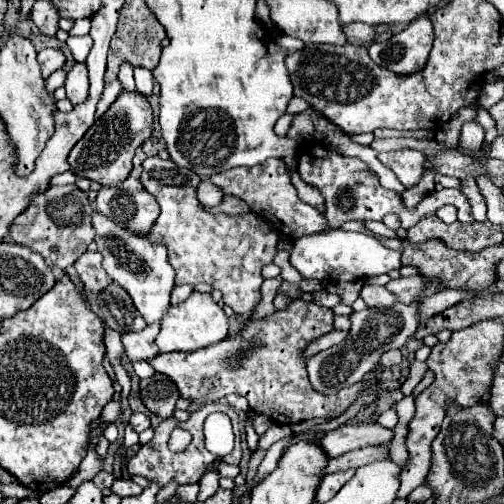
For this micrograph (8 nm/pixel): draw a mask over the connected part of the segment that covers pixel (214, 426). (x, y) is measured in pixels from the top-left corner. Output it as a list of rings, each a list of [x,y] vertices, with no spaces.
[[[214,412],[206,418],[204,424],[204,434],[206,434],[206,448],[218,456],[230,454],[234,446],[234,434],[232,434],[232,424],[230,418],[222,412]]]

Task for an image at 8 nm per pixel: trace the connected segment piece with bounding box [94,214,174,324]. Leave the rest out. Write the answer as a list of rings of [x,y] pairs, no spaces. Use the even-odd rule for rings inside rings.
[[[94,214],[94,226],[94,240],[98,244],[98,252],[104,256],[102,266],[108,276],[132,296],[134,306],[142,314],[146,324],[160,322],[170,308],[170,292],[174,288],[174,270],[166,258],[166,248],[162,244],[154,246],[152,242],[148,242],[146,234],[136,236],[102,214]],[[132,260],[136,260],[136,266],[132,266]]]

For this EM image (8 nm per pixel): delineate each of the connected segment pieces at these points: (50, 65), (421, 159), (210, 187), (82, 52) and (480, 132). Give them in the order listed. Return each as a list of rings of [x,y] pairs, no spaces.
[[[44,48],[44,50],[38,52],[38,62],[40,62],[42,70],[44,70],[44,76],[48,78],[54,70],[58,70],[58,68],[62,68],[66,64],[66,56],[58,48]]]
[[[418,150],[386,152],[386,154],[378,154],[378,158],[380,158],[382,164],[386,164],[398,176],[398,180],[406,188],[414,188],[424,176],[426,156],[422,152],[418,152]]]
[[[204,180],[200,184],[200,188],[198,188],[198,200],[204,206],[218,206],[222,202],[222,198],[224,198],[224,192],[216,184],[212,184],[208,180]]]
[[[70,36],[66,40],[66,44],[68,44],[68,48],[72,50],[72,56],[78,62],[84,62],[86,56],[88,56],[88,52],[90,52],[90,48],[92,48],[92,40],[88,36]]]
[[[466,122],[462,126],[462,138],[460,138],[460,146],[464,146],[466,154],[478,150],[482,146],[482,140],[484,140],[484,128],[478,124],[478,122]]]

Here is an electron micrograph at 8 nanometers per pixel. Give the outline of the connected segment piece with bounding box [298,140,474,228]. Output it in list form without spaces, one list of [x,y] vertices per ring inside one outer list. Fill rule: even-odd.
[[[310,140],[310,142],[304,142],[304,144],[298,146],[298,172],[300,172],[304,182],[316,186],[322,192],[322,196],[326,198],[326,214],[324,216],[328,220],[328,228],[338,228],[346,220],[382,220],[386,214],[392,214],[392,212],[400,216],[404,228],[410,228],[424,214],[434,214],[444,204],[452,204],[452,206],[458,208],[462,224],[472,224],[474,222],[468,198],[456,188],[430,192],[426,196],[426,200],[422,200],[416,206],[416,210],[408,212],[404,208],[402,198],[396,192],[386,190],[380,184],[378,176],[362,160],[346,158],[346,156],[334,152],[330,146],[320,146],[318,140]]]

